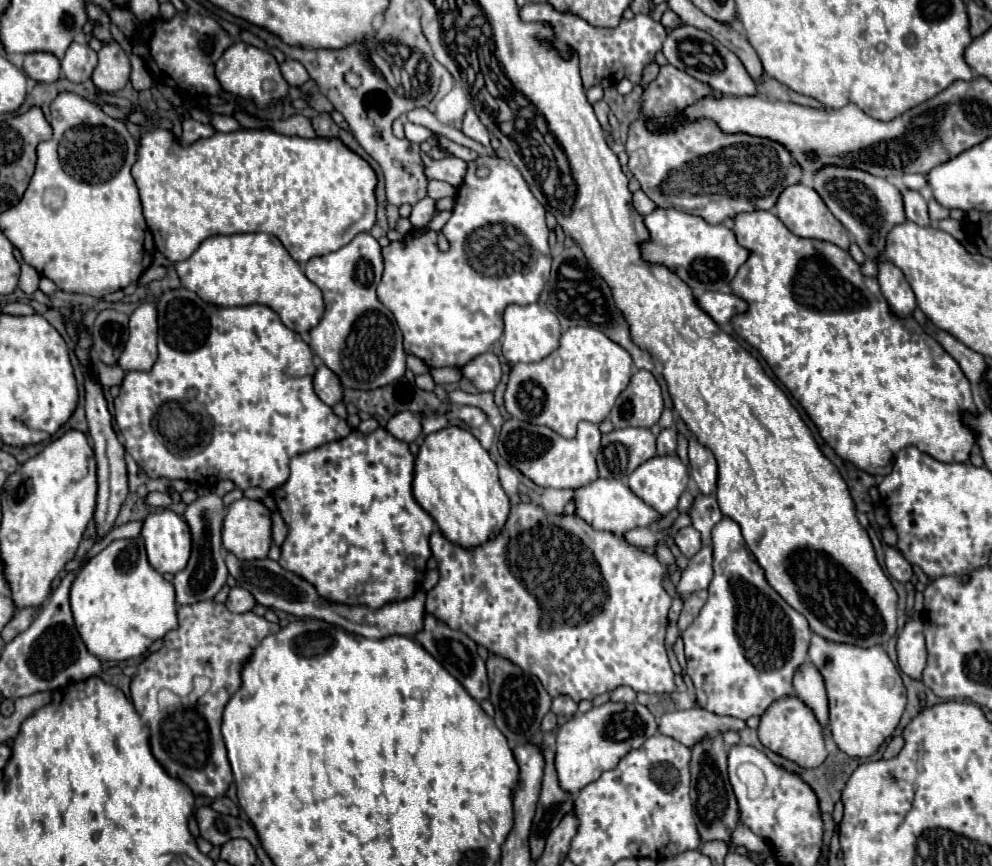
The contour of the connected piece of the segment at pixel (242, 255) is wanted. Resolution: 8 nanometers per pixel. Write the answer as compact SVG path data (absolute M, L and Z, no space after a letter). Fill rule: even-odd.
M258 232L206 238L190 258L176 262L176 272L182 286L196 292L204 302L224 308L264 304L298 334L314 328L324 312L320 288L306 278L282 242L270 234Z

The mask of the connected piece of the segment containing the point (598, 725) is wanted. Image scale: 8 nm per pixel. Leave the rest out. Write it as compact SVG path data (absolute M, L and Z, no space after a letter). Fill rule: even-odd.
M606 702L598 708L588 710L586 714L576 714L570 718L560 730L556 738L556 770L560 778L560 786L566 792L578 794L584 786L596 782L602 772L612 770L618 762L634 748L640 748L646 738L658 732L658 722L654 714L638 704L616 704Z

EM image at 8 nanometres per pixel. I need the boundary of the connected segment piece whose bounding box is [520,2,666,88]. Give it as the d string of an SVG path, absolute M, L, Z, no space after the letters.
M528 2L526 6L520 8L520 18L524 22L532 20L550 22L556 34L556 46L562 52L568 50L578 52L584 88L590 88L594 84L608 88L614 86L624 76L630 78L634 84L638 84L642 68L654 60L654 54L662 48L662 42L666 38L664 26L646 14L636 14L632 20L622 18L616 28L594 28L576 14L554 10L548 2Z

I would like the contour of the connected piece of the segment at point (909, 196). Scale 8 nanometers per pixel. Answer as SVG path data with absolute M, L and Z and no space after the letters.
M902 190L904 192L904 208L908 220L916 222L918 226L930 226L930 216L928 216L928 206L926 200L912 190Z

